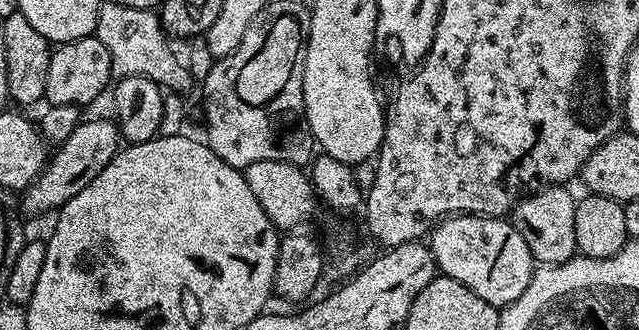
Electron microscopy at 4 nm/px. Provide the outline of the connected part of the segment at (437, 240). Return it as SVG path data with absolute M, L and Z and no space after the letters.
M452 214L430 231L429 245L438 273L442 277L465 284L469 292L477 292L477 296L481 296L485 304L493 304L497 308L513 304L513 300L517 300L517 296L521 296L521 292L529 288L529 280L537 269L535 257L529 252L529 244L525 244L525 236L517 232L514 222L503 216L486 218L483 214Z

